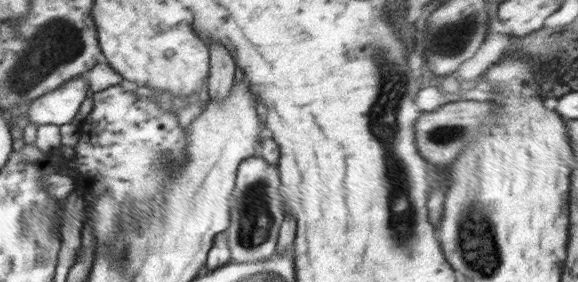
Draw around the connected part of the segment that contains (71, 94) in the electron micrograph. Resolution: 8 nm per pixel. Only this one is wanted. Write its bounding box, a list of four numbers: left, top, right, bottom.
[27,76,89,126]

